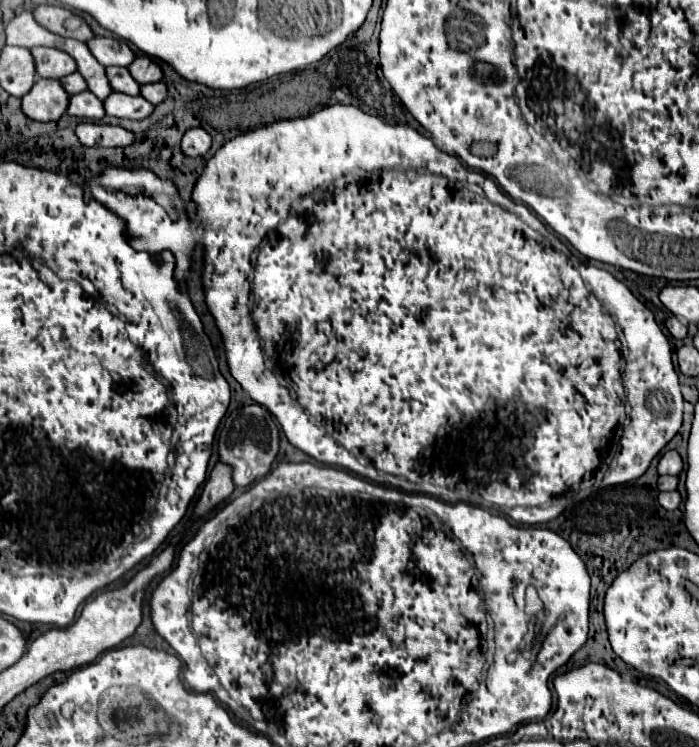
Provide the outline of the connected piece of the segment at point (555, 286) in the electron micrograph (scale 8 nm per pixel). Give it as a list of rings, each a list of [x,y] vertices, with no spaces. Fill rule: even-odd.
[[[340,103],[324,107],[308,117],[264,125],[260,129],[238,135],[212,155],[192,189],[192,201],[196,203],[196,215],[206,223],[202,285],[206,293],[208,311],[212,313],[224,341],[228,369],[232,377],[240,383],[240,387],[252,397],[252,401],[266,407],[278,419],[286,439],[296,449],[304,451],[306,455],[324,465],[344,467],[380,485],[392,485],[408,493],[432,495],[446,503],[464,501],[478,507],[496,505],[500,513],[508,515],[516,523],[540,525],[556,519],[570,503],[584,501],[596,489],[638,479],[648,469],[650,461],[664,449],[664,445],[678,433],[682,425],[682,393],[678,375],[672,365],[670,343],[656,325],[652,311],[646,309],[630,293],[630,289],[607,270],[571,257],[569,250],[566,253],[560,251],[560,247],[564,245],[556,235],[552,235],[550,231],[544,233],[542,229],[536,231],[532,225],[528,225],[522,219],[522,213],[526,209],[520,203],[512,201],[508,195],[504,195],[492,179],[474,169],[464,167],[458,157],[440,151],[428,137],[420,135],[410,127],[388,125],[382,119],[360,111],[358,107]],[[290,205],[294,205],[292,221],[288,221]],[[256,245],[260,247],[250,293],[250,307],[256,325],[256,329],[252,329],[252,317],[248,309],[248,273],[252,271],[250,253],[252,249],[256,249]],[[588,291],[594,293],[610,313]],[[256,333],[260,337],[264,357],[260,353]],[[288,387],[294,391],[292,395],[288,393]],[[528,469],[534,473],[532,477],[528,477]]]

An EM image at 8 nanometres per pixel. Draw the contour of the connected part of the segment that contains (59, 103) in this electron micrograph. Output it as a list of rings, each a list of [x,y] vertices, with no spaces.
[[[36,79],[32,89],[22,97],[22,111],[32,121],[58,121],[64,115],[68,97],[56,79]]]

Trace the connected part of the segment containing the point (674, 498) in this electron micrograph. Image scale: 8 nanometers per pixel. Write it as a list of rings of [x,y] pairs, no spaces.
[[[670,491],[670,493],[660,493],[658,495],[658,503],[666,509],[666,511],[674,511],[680,505],[680,493],[678,491]]]

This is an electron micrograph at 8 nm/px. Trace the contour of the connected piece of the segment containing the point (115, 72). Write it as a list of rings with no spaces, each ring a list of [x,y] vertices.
[[[108,67],[106,77],[108,77],[112,91],[124,93],[124,95],[138,95],[138,91],[140,91],[140,85],[136,85],[136,81],[132,81],[132,75],[124,67]]]

